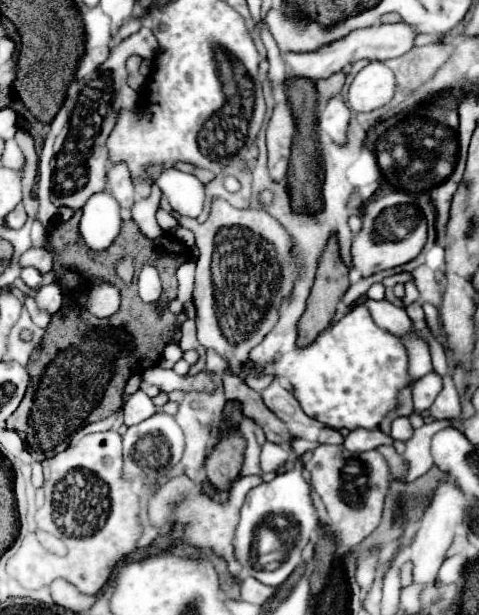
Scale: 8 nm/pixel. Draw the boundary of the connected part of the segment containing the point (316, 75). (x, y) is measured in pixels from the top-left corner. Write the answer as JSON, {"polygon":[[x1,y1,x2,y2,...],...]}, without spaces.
{"polygon":[[397,23,397,25,377,25,377,27,369,27,369,29,359,29,349,33,345,39,323,47,319,51,313,53,287,53,283,55,285,67,287,67,287,77,293,79,309,79,309,81,319,81,319,79,327,79,333,73,339,73,345,65,355,63,359,59,375,59,375,61,385,61,391,57,399,57,403,53,407,53,413,47,413,27,407,23]]}

